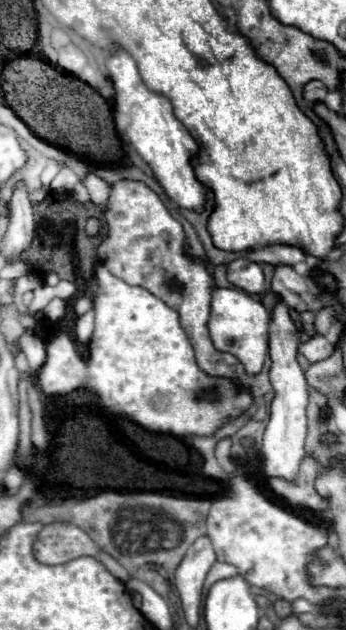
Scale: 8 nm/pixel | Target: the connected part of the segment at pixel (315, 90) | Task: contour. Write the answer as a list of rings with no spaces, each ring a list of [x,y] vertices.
[[[309,81],[307,85],[305,85],[305,93],[303,93],[303,97],[305,97],[305,101],[309,101],[309,103],[323,103],[325,101],[325,97],[327,97],[327,87],[321,83],[321,81]]]

